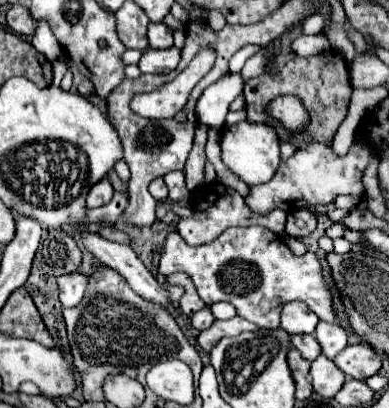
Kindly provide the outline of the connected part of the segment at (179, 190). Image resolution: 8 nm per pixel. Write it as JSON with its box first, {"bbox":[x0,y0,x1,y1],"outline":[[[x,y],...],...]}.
{"bbox":[164,171,189,201],"outline":[[[171,171],[164,176],[164,181],[168,188],[168,197],[171,197],[171,200],[178,201],[189,196],[189,191],[183,183],[183,171]]]}

